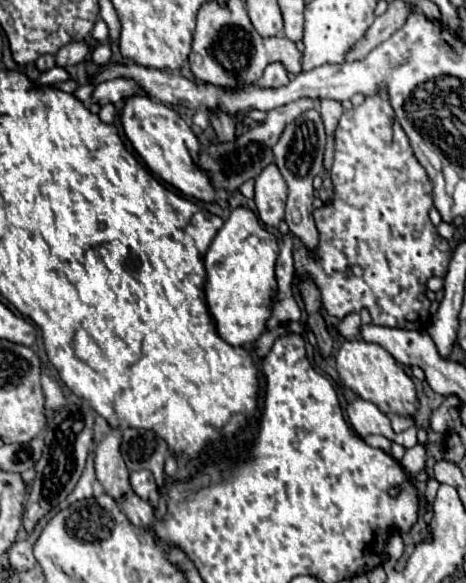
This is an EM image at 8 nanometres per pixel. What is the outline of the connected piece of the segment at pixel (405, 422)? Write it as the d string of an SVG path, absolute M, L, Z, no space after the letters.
M393 415L390 420L391 420L391 426L396 433L408 429L415 423L413 417L400 417L398 415Z

